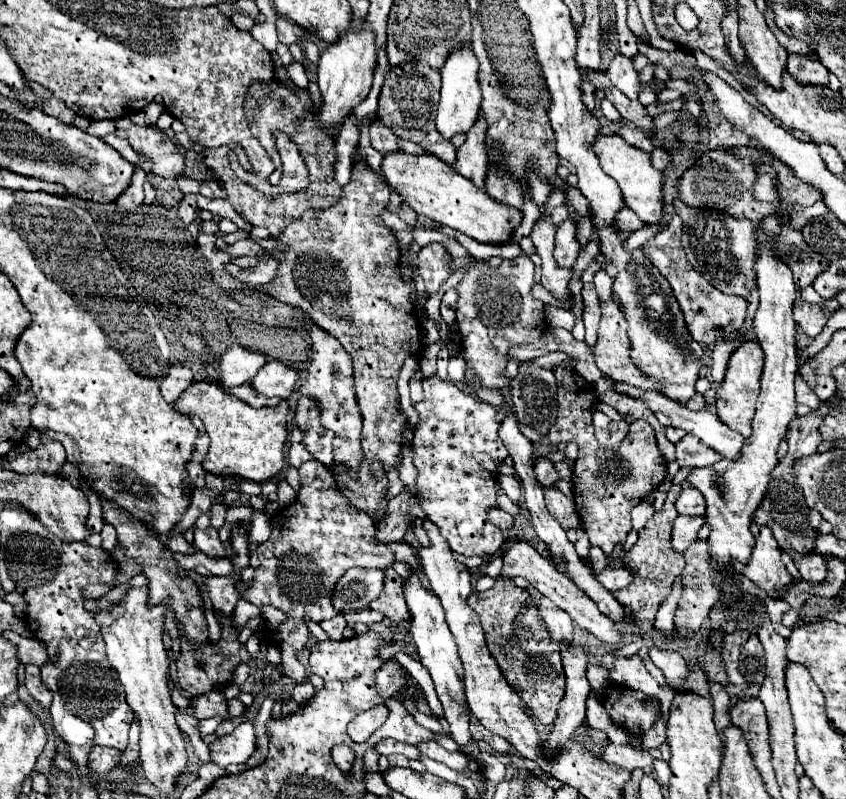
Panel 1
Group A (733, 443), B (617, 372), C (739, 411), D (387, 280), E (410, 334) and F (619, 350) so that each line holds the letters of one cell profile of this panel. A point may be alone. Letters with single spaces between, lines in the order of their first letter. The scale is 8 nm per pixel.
A
B F
C
D E

